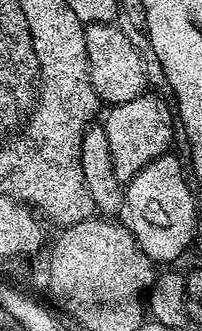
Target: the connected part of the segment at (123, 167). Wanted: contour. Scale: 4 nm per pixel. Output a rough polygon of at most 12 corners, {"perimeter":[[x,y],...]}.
{"perimeter":[[155,93],[107,108],[114,174],[127,184],[172,143],[174,111]]}

